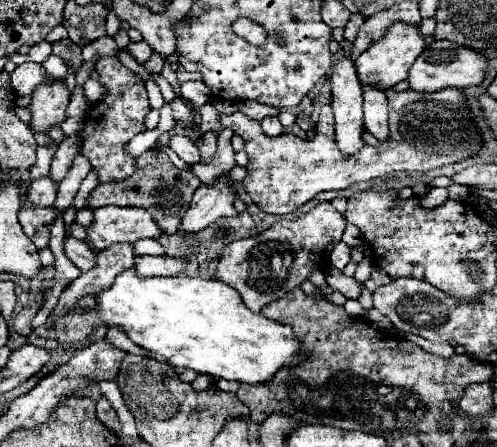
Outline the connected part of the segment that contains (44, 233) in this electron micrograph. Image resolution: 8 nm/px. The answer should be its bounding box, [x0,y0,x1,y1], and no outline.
[19,202,57,248]

